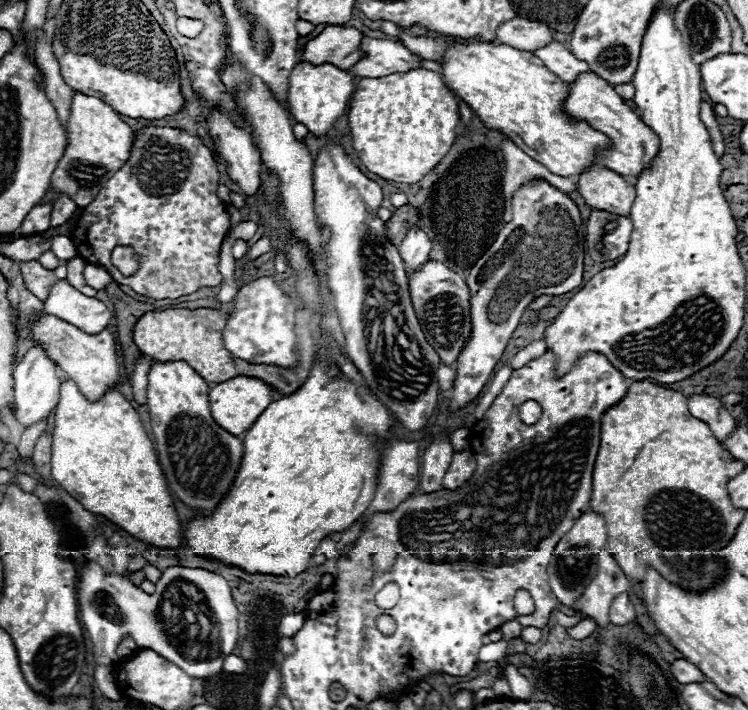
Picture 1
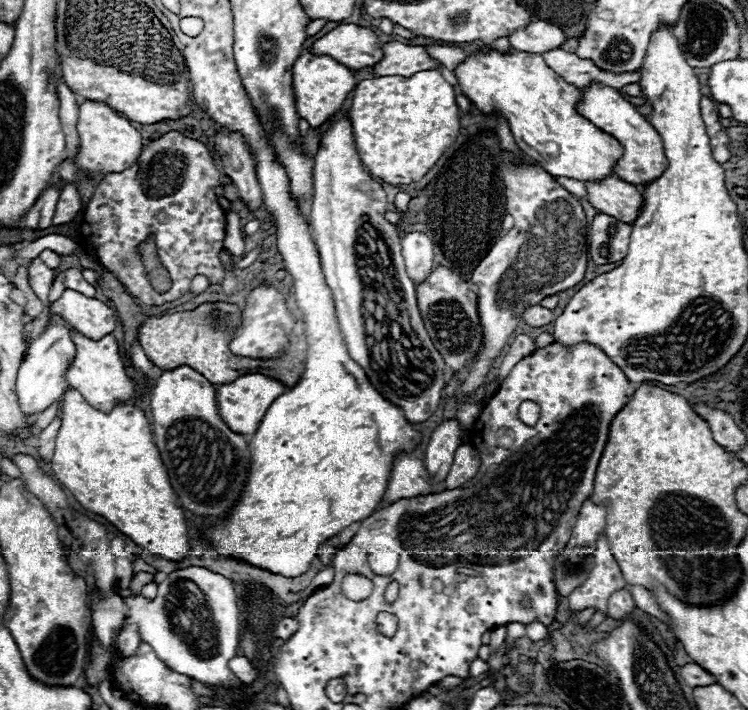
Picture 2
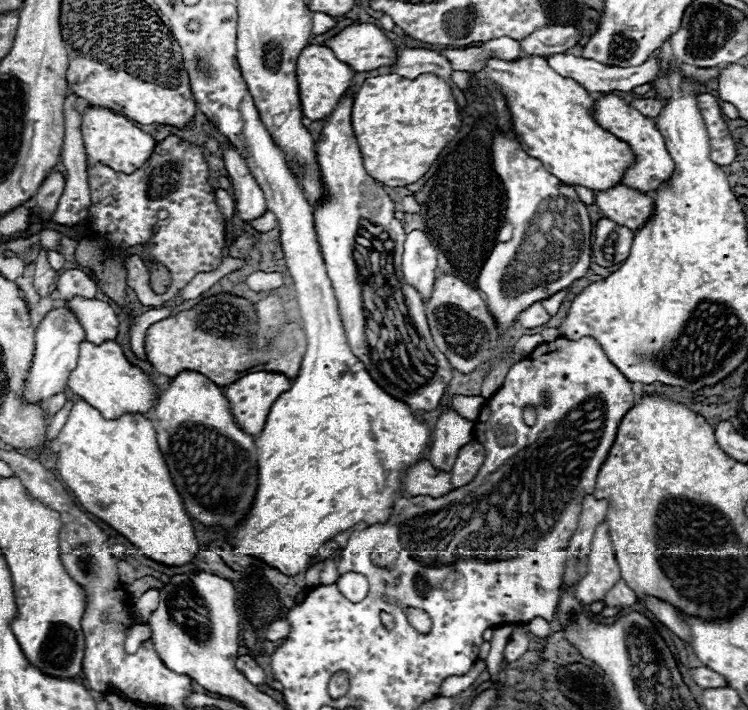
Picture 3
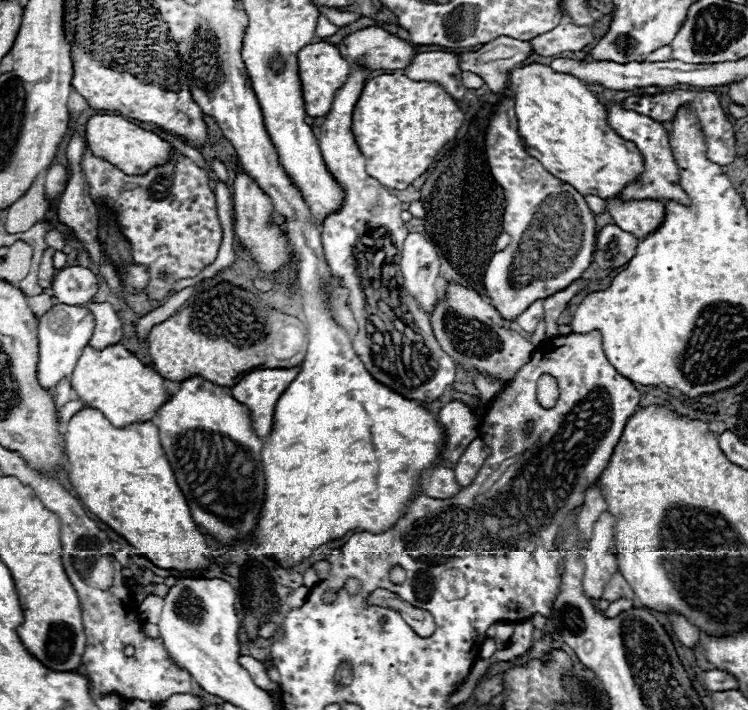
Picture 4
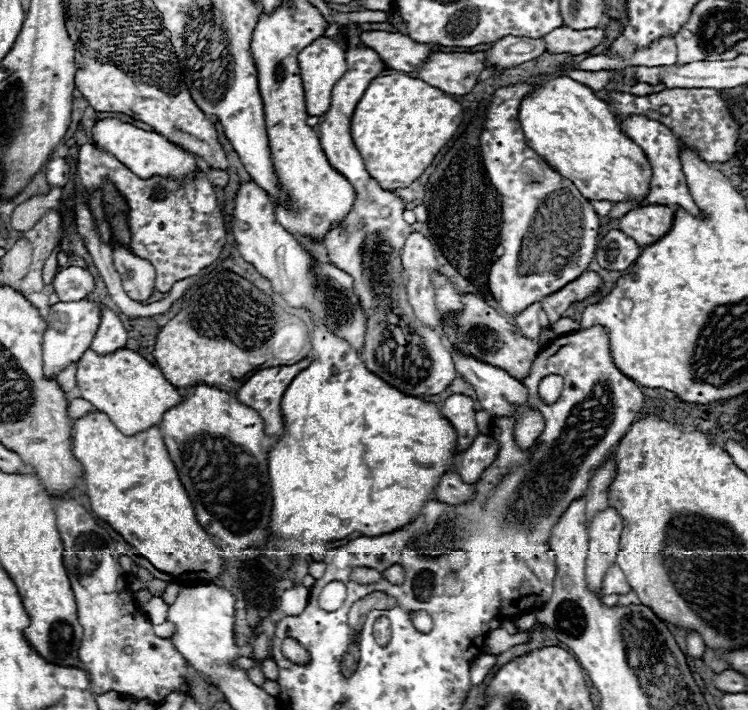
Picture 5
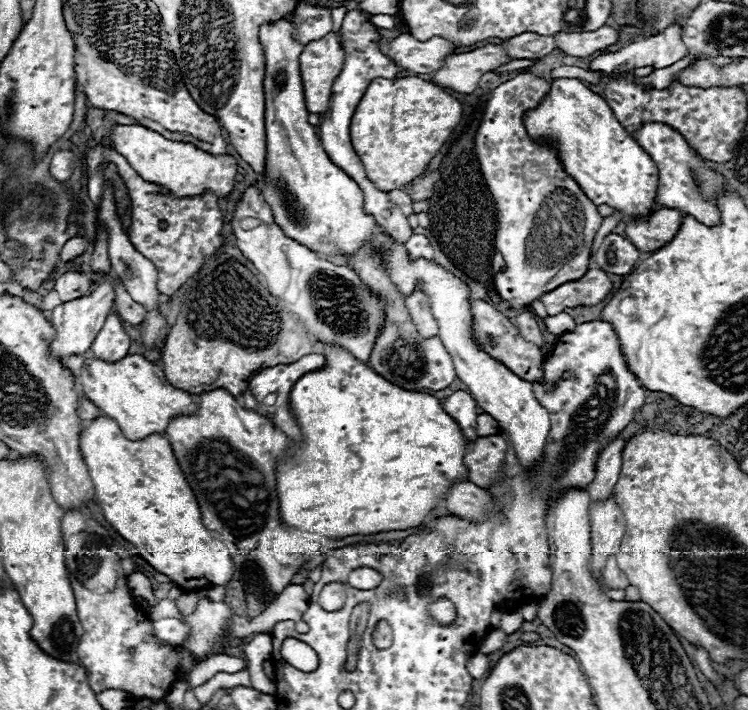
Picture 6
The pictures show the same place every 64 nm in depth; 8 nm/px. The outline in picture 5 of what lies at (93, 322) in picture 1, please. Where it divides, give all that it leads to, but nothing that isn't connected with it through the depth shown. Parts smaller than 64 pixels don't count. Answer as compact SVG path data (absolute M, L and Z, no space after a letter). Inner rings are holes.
M104 306L102 308L102 314L100 314L100 326L96 330L96 338L92 340L90 348L96 352L96 354L110 354L118 348L124 348L126 346L126 328L122 326L118 314Z

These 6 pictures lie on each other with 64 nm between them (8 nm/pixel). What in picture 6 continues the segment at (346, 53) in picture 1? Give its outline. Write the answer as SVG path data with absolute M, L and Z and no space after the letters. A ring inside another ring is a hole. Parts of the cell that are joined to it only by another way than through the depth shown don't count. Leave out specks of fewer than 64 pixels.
M400 34L394 40L382 36L378 40L378 46L394 64L398 64L410 74L434 72L442 66L442 60L456 48L440 36L434 36L426 42L418 42L410 34Z

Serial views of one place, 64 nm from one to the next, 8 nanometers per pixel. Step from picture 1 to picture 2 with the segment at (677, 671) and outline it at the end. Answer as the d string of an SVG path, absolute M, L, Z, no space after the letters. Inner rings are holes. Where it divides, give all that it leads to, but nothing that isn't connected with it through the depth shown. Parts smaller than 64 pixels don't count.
M684 664L678 666L678 676L686 686L708 686L714 684L714 676L710 676L704 668L700 668L698 664Z

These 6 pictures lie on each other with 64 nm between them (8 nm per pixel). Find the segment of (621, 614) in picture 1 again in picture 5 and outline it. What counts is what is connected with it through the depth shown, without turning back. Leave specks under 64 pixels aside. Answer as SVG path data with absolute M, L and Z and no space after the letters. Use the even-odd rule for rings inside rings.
M614 564L606 578L604 578L604 584L602 584L602 596L608 596L608 594L628 594L632 592L632 588L628 586L626 582L626 576L622 574L622 570Z

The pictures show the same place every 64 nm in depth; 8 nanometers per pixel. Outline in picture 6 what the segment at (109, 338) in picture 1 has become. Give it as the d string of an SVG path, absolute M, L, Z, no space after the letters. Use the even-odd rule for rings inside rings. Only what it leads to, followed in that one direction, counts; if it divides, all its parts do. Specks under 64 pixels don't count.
M126 354L122 360L106 362L100 358L86 358L80 378L82 394L94 402L108 418L112 418L122 434L130 440L146 438L152 432L164 432L170 418L196 410L188 392L168 384L164 372L140 354Z

